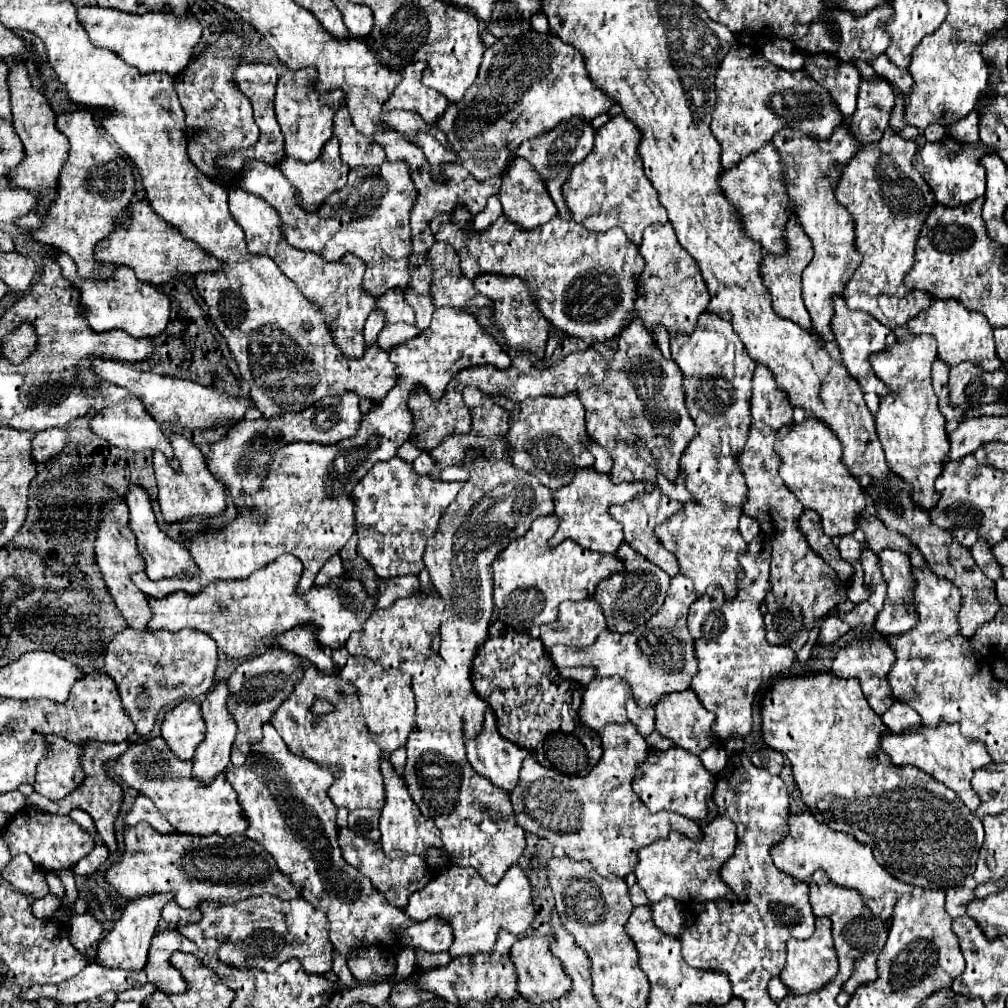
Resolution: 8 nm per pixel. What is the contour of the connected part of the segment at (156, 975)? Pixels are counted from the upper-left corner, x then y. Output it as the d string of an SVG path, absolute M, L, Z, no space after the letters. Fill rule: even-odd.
M166 930L152 938L148 964L146 964L146 980L154 982L166 994L180 994L186 990L186 982L180 972L170 964L172 952L192 952L194 944L184 938L178 930Z

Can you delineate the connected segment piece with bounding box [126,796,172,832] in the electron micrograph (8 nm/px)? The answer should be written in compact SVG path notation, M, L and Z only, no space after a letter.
M136 796L132 808L126 814L128 826L134 826L138 822L148 822L158 832L172 832L172 828L168 826L168 820L156 810L154 802L150 798L144 798L144 796Z

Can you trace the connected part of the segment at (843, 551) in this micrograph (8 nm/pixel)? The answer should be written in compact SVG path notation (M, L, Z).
M848 534L848 536L840 536L840 538L838 538L838 550L840 550L840 556L842 556L846 562L854 564L856 560L860 560L862 544L860 544L852 534Z

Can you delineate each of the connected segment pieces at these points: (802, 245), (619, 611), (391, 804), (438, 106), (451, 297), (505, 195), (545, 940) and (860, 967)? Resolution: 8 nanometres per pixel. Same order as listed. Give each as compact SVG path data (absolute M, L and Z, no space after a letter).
M794 216L786 222L784 244L786 244L786 252L784 254L768 254L768 256L762 258L762 262L760 262L760 276L764 280L764 286L772 294L772 308L774 308L774 312L782 314L784 318L794 320L796 324L804 326L806 330L812 330L812 322L810 322L808 310L804 306L804 300L800 298L800 294L802 294L802 270L812 260L812 242L804 234L802 226L798 224L798 220Z
M622 542L618 546L616 558L624 564L624 572L600 582L600 586L594 592L594 600L600 602L608 628L624 634L624 632L634 630L636 626L644 624L650 616L654 616L662 608L672 578L668 574L664 574L664 570L660 570L658 566L652 566L652 562L648 562L636 550L632 550L628 542Z
M388 760L382 762L382 774L384 774L384 784L386 784L386 806L382 810L380 816L380 832L382 832L382 850L388 858L396 856L396 850L402 850L404 854L416 854L416 856L426 856L428 848L440 848L444 858L448 858L448 852L442 844L442 836L440 830L436 828L436 824L428 818L422 816L422 812L418 810L418 806L414 804L414 800L410 798L404 780L396 774L396 770L390 766Z
M414 62L400 70L402 80L398 82L398 86L390 94L390 98L384 102L384 108L382 108L384 112L410 110L410 112L420 114L422 120L428 124L434 122L440 114L444 114L448 100L440 92L426 88L420 82L424 68L426 68L424 62Z
M436 242L428 250L432 262L432 302L436 308L482 308L490 306L472 282L460 272L460 260L452 246Z
M514 158L508 166L508 170L502 176L502 188L500 188L500 202L504 208L504 216L518 224L522 230L538 228L552 218L556 218L556 206L552 206L552 198L548 196L548 190L544 186L544 180L528 166L528 162L520 162L520 158Z
M540 936L540 938L520 938L510 950L510 958L514 962L516 974L518 974L518 992L524 1000L538 1006L544 1002L556 1002L570 990L570 978L564 976L564 970L560 966L560 960L552 956L548 944L552 936Z
M866 954L866 956L858 958L856 966L854 966L854 972L852 972L850 980L842 986L842 990L852 994L858 986L874 982L878 978L878 974L876 974L876 958L878 958L876 954Z

